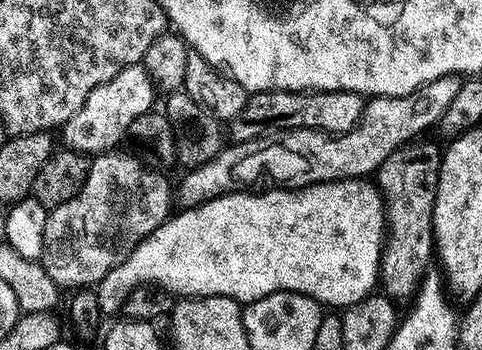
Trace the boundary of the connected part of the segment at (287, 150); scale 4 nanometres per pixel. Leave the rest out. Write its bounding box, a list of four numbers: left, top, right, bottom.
[174,75,461,209]

